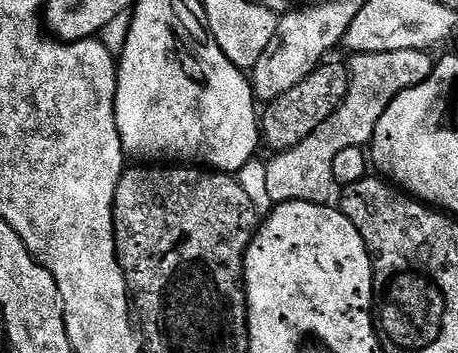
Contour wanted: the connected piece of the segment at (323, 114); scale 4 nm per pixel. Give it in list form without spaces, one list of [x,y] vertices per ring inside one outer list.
[[[324,61],[319,68],[301,85],[293,85],[289,93],[281,93],[272,103],[266,104],[261,111],[261,139],[264,144],[272,147],[272,152],[278,153],[293,149],[293,145],[300,143],[309,133],[313,133],[326,121],[330,115],[335,114],[345,93],[347,92],[348,68],[339,63]]]

